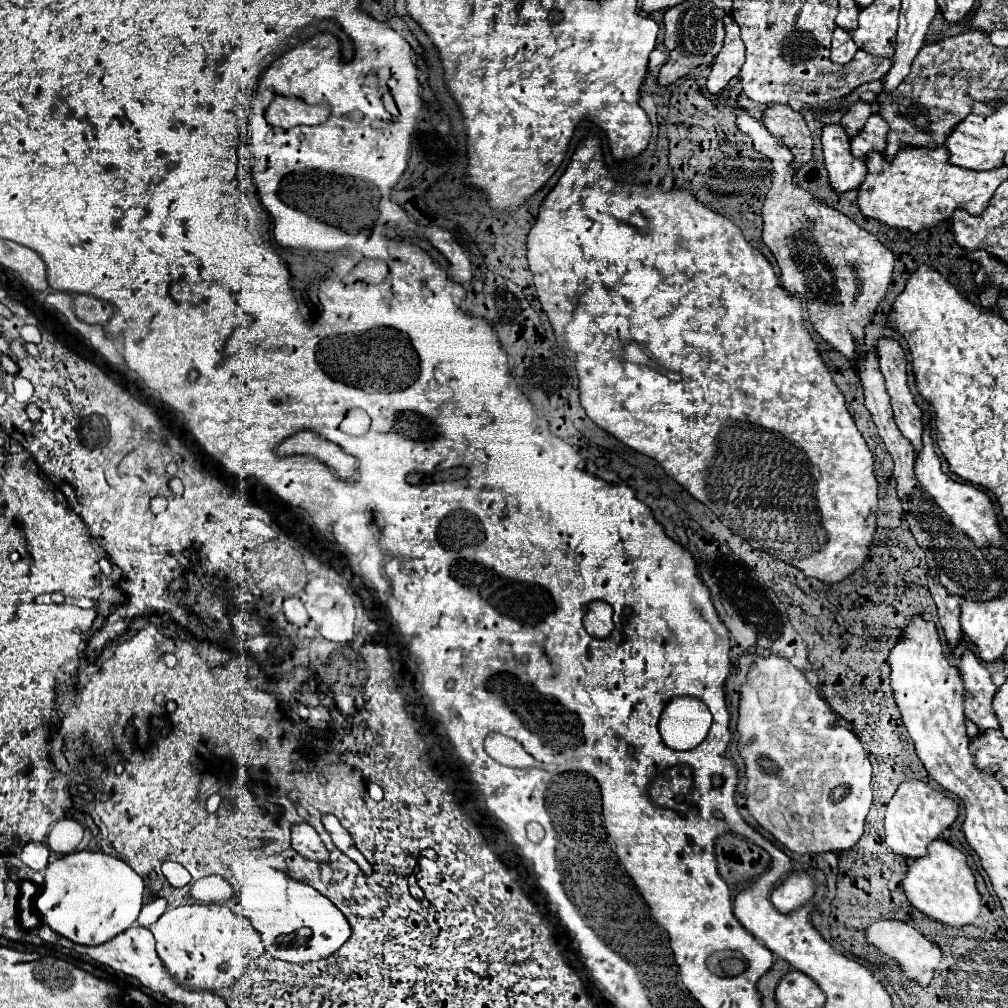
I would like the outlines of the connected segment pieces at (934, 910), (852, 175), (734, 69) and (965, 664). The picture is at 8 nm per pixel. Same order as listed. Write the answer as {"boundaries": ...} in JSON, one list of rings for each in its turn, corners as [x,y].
{"boundaries":[[[[933,840],[929,844],[929,854],[917,858],[903,880],[905,894],[909,902],[923,914],[947,924],[947,926],[967,926],[979,916],[981,894],[975,888],[975,876],[967,866],[963,852],[953,848],[945,840]]],[[[839,124],[825,126],[821,142],[831,188],[837,194],[857,190],[867,176],[867,164],[865,160],[853,158],[849,154],[849,140],[843,128],[839,128]]],[[[727,14],[723,18],[725,28],[725,42],[711,66],[711,74],[707,78],[707,90],[711,96],[719,96],[723,88],[729,84],[731,78],[735,78],[743,66],[745,52],[743,52],[743,40],[739,38],[739,26],[735,20]]],[[[965,650],[959,668],[965,684],[965,718],[977,724],[979,732],[999,728],[999,720],[993,710],[997,686],[991,682],[987,668],[981,666],[981,660],[969,650]]]]}

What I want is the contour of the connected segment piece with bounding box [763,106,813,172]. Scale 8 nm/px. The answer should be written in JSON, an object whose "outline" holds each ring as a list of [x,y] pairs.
{"outline":[[[771,106],[765,110],[763,124],[773,136],[781,138],[783,146],[791,150],[791,166],[795,172],[811,160],[813,138],[799,112],[795,112],[791,106]]]}

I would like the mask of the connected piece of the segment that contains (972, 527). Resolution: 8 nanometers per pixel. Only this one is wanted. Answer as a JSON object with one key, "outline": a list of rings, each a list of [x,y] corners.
{"outline":[[[923,412],[923,448],[915,454],[915,478],[933,496],[937,506],[951,518],[955,528],[959,528],[963,534],[967,534],[975,542],[975,546],[987,548],[987,544],[989,544],[991,548],[1003,548],[1007,544],[1007,538],[999,530],[997,516],[993,512],[993,504],[987,498],[987,494],[971,484],[959,484],[959,482],[951,480],[947,474],[943,474],[941,462],[935,454],[933,440],[931,440],[929,412]]]}

